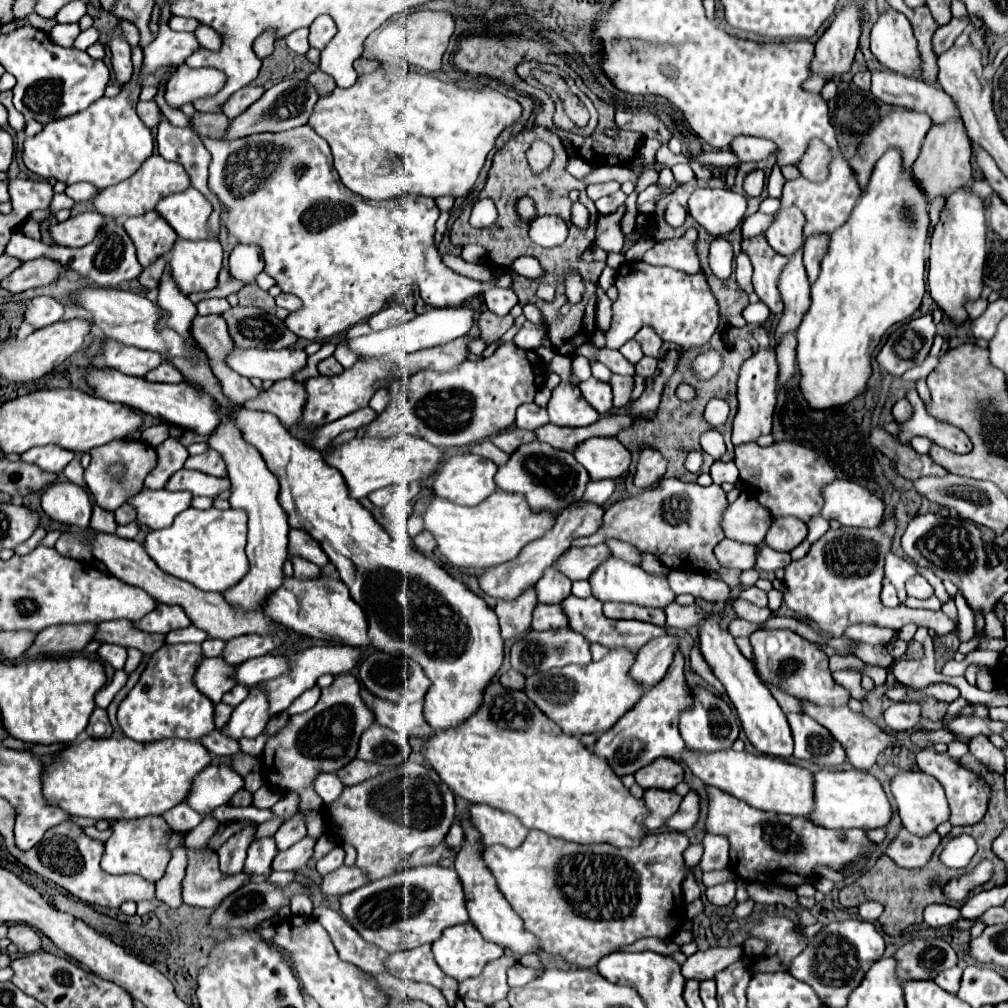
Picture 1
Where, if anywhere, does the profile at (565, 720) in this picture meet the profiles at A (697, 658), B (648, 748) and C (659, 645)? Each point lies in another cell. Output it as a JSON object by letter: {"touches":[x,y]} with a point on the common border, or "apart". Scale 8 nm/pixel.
{"A":"apart","B":{"touches":[622,715]},"C":{"touches":[631,676]}}

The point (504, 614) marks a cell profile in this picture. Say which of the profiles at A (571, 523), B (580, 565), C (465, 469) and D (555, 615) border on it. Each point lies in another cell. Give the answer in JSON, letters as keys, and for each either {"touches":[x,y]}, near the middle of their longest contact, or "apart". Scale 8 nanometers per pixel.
{"A":{"touches":[516,597]},"B":"apart","C":"apart","D":{"touches":[532,615]}}

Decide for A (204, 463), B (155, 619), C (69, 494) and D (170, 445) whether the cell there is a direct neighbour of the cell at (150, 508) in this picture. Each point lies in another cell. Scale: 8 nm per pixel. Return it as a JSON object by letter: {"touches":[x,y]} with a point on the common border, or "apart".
{"A":"apart","B":"apart","C":"apart","D":{"touches":[153,488]}}

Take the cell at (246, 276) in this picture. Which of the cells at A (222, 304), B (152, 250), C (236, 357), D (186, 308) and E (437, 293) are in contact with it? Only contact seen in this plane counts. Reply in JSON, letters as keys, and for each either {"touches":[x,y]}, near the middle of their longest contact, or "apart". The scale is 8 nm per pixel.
{"A":"apart","B":"apart","C":"apart","D":"apart","E":{"touches":[259,249]}}

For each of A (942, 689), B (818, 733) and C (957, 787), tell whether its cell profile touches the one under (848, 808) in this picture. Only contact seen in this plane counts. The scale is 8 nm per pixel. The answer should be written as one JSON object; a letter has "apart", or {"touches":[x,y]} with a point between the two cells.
{"A":"apart","B":{"touches":[830,768]},"C":"apart"}

